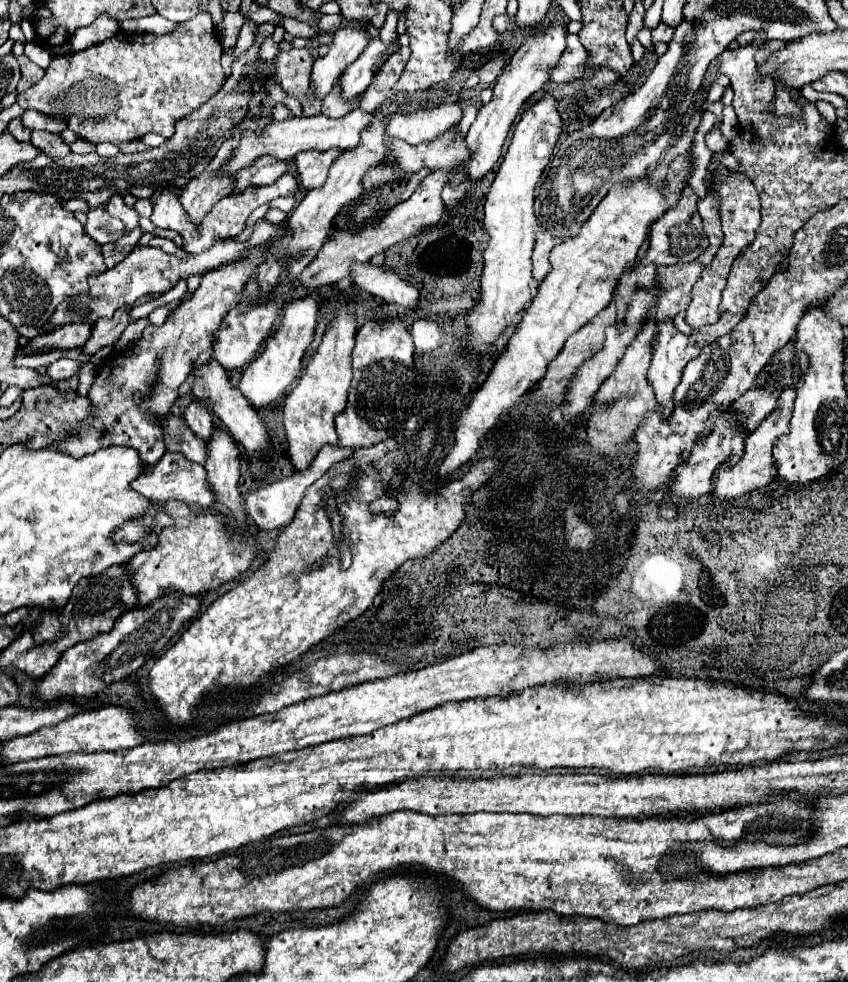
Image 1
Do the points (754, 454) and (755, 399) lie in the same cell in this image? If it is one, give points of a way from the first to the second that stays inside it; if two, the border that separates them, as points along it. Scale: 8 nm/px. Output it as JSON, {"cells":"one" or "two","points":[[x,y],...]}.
{"cells":"two","points":[[747,434],[751,433],[762,422],[762,419],[767,418],[777,408],[780,390]]}

